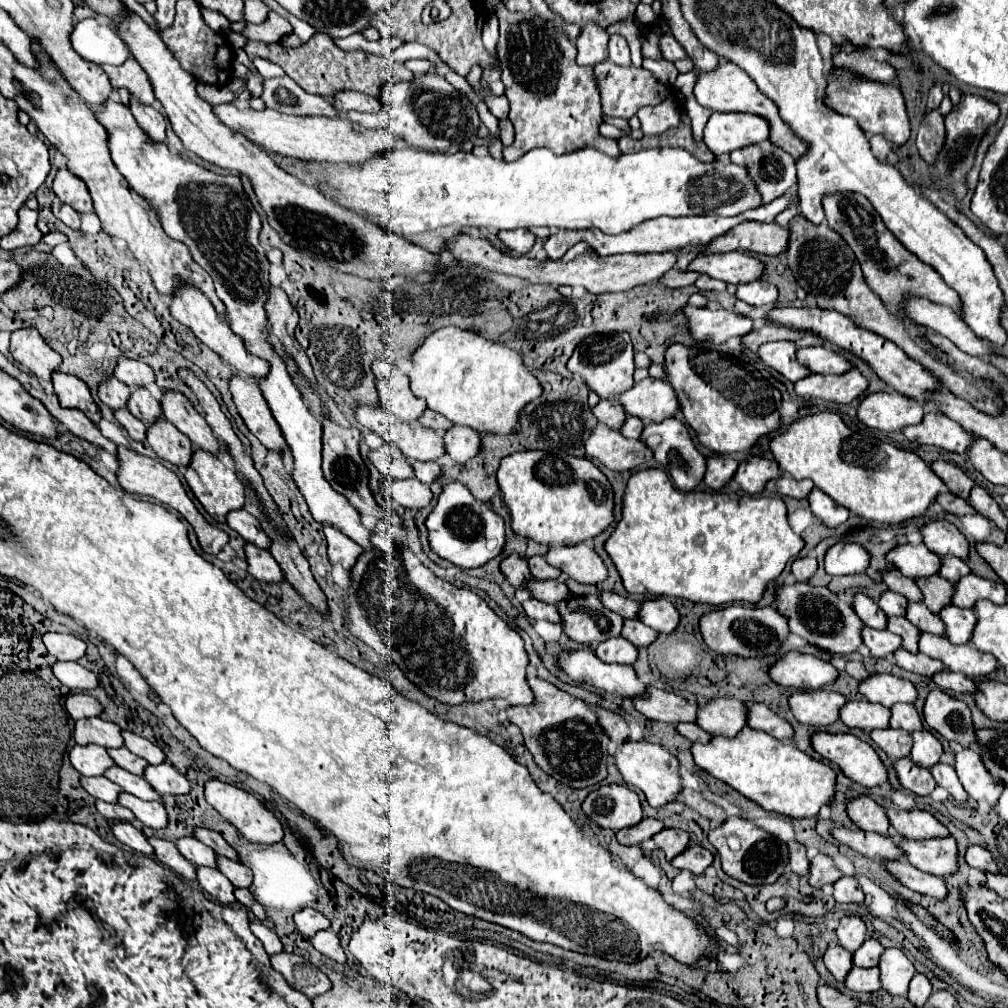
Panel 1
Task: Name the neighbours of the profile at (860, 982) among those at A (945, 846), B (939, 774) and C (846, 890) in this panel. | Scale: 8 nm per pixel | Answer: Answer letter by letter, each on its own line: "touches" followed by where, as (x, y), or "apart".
A: apart
B: apart
C: apart

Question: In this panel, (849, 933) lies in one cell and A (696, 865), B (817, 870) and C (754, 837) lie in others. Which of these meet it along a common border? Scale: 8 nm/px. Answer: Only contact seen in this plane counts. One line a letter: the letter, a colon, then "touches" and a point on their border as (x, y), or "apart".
A: apart
B: apart
C: apart

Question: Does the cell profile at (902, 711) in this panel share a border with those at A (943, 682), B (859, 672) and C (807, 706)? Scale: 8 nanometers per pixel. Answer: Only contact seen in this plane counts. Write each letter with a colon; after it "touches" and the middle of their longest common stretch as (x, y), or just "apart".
A: apart
B: apart
C: apart

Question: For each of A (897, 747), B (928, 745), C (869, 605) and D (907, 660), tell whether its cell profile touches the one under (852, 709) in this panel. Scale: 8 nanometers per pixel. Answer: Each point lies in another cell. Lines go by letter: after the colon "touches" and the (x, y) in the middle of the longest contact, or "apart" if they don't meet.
A: touches (879, 728)
B: apart
C: apart
D: apart

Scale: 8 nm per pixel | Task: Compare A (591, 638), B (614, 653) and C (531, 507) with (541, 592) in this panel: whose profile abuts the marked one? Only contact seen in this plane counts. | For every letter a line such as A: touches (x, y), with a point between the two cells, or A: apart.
A: touches (564, 599)
B: apart
C: apart

